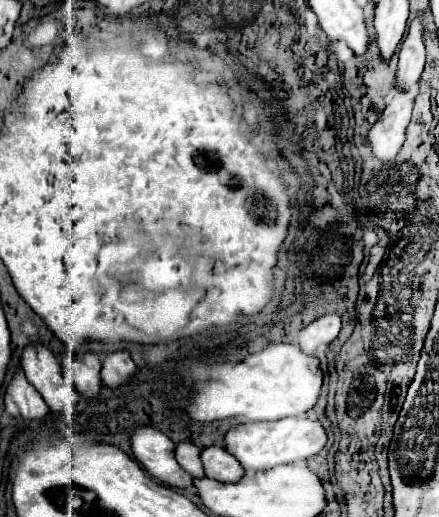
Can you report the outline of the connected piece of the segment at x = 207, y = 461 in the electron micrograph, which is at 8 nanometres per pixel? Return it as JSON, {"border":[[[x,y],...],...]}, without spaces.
{"border":[[[207,447],[201,451],[201,461],[205,469],[205,477],[233,483],[243,477],[243,467],[237,463],[235,457],[231,457],[223,447]]]}

